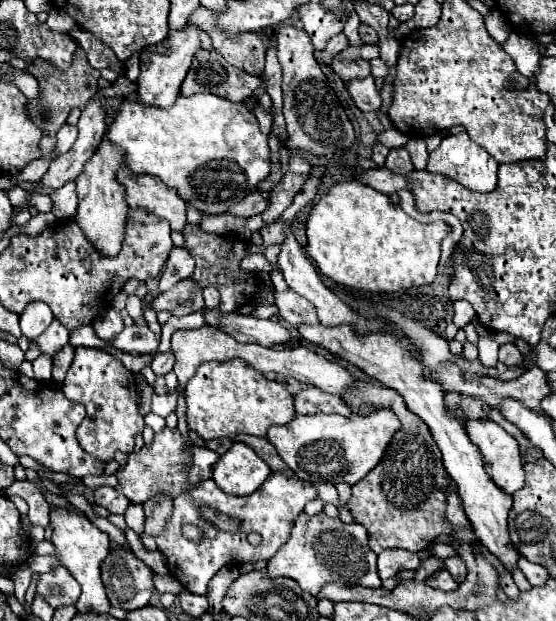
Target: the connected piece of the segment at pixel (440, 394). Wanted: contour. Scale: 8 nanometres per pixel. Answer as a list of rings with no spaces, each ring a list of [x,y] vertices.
[[[301,324],[299,334],[303,338],[307,338],[309,342],[319,344],[319,346],[327,348],[329,352],[341,356],[343,360],[355,364],[365,374],[373,376],[383,386],[393,388],[395,392],[399,392],[405,398],[407,408],[413,414],[417,414],[429,426],[435,442],[439,444],[445,470],[449,472],[449,476],[457,484],[457,494],[463,500],[465,514],[467,514],[467,518],[475,530],[477,540],[481,544],[485,544],[503,562],[503,566],[509,572],[515,570],[517,568],[515,562],[517,562],[519,552],[513,548],[513,544],[509,540],[509,532],[507,532],[507,516],[509,516],[509,510],[513,506],[513,500],[509,494],[501,492],[501,488],[495,488],[495,482],[491,480],[491,476],[483,468],[483,456],[481,456],[479,448],[467,436],[465,424],[447,412],[447,408],[443,404],[445,392],[443,392],[441,384],[427,376],[423,364],[411,354],[407,344],[403,344],[395,334],[383,332],[383,330],[381,332],[379,330],[367,332],[363,336],[363,334],[355,332],[355,328],[349,324],[341,324],[341,326],[323,326],[323,324],[307,326],[307,324]]]

